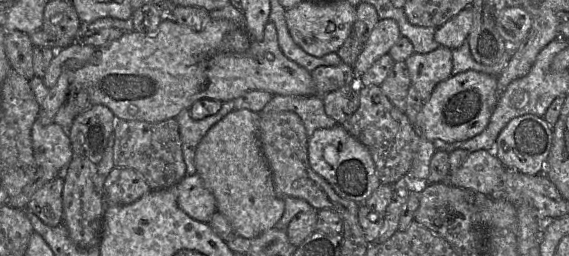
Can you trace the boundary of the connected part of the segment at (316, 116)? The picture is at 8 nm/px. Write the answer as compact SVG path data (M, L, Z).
M273 95L260 113L284 111L292 111L301 118L308 137L317 129L337 125L337 122L326 114L322 96Z

